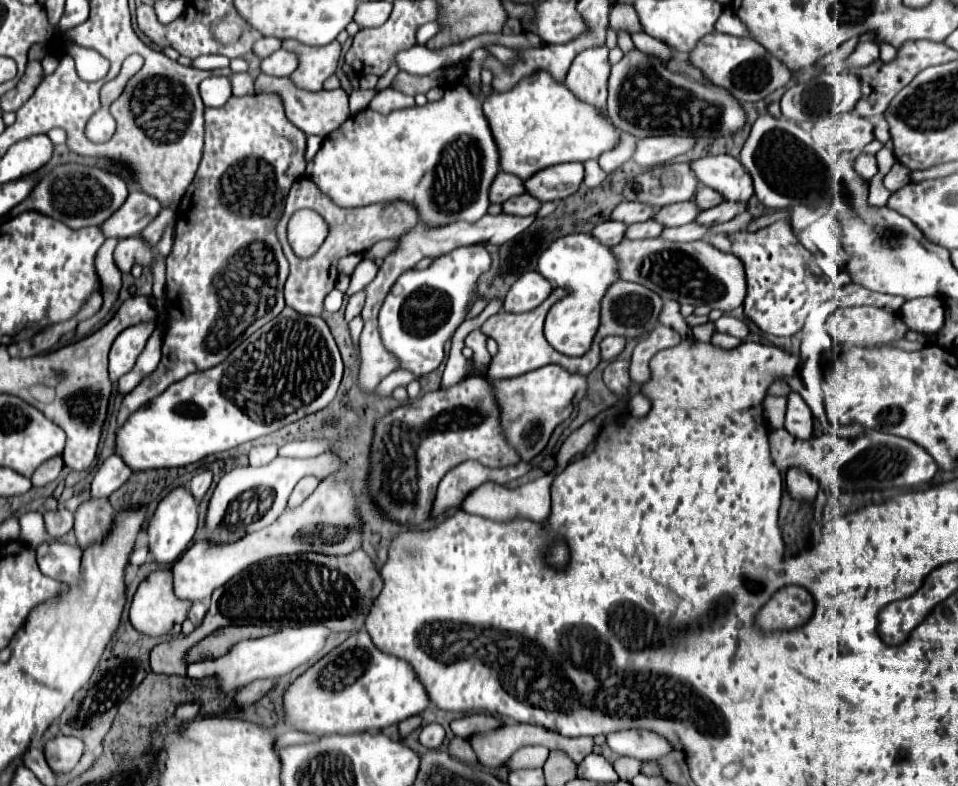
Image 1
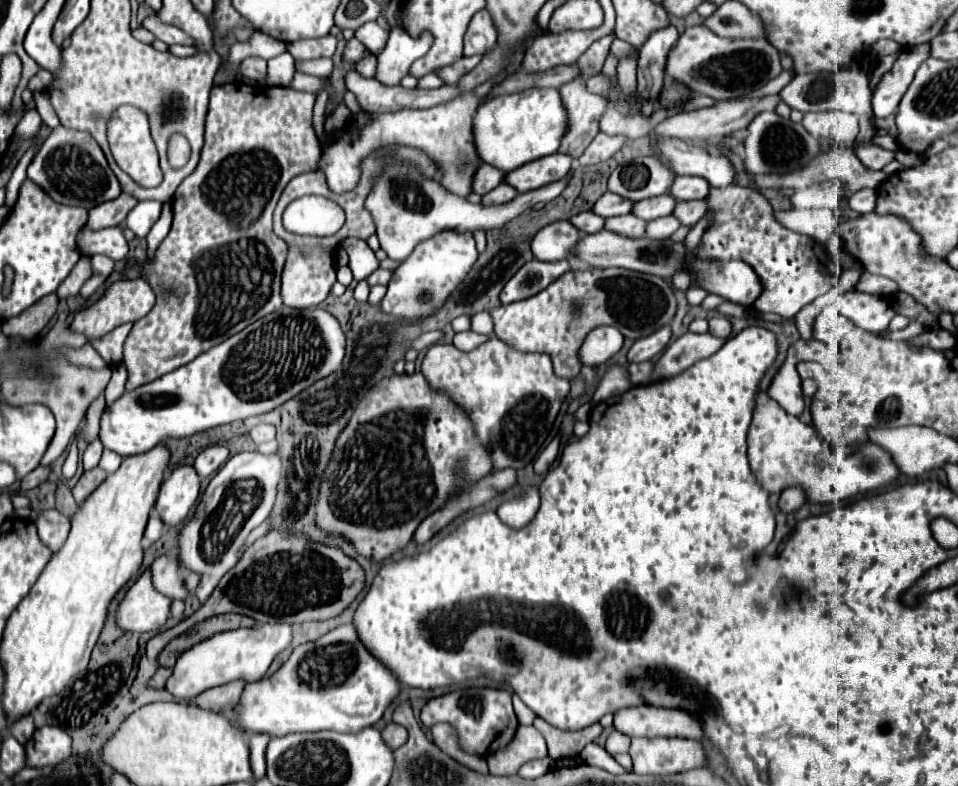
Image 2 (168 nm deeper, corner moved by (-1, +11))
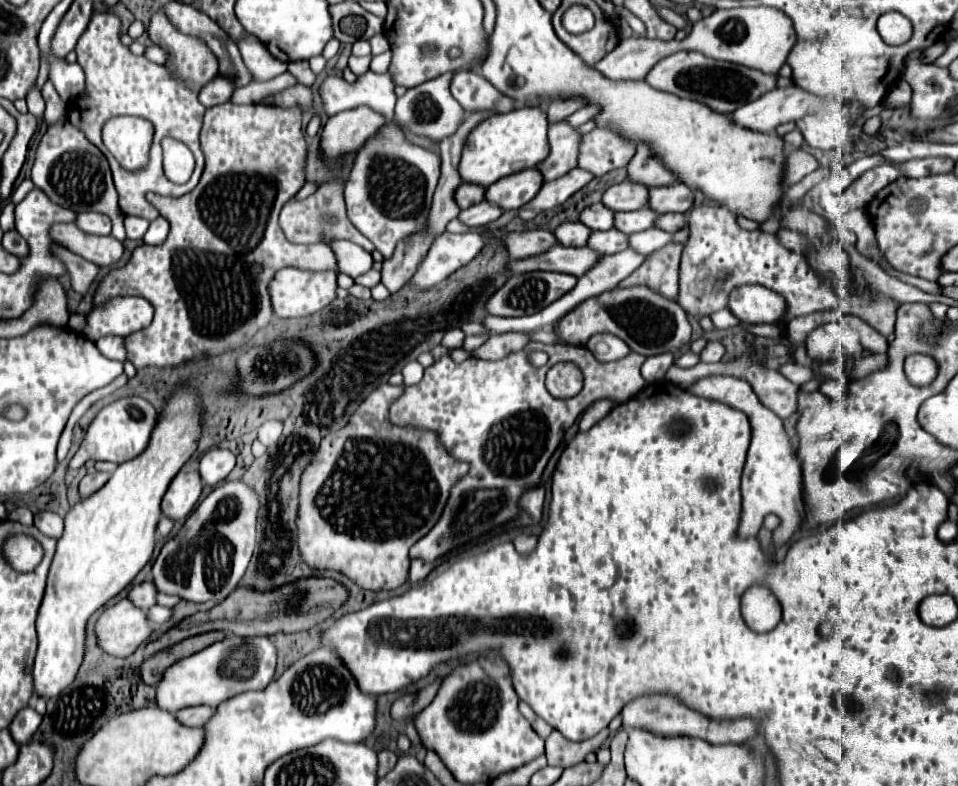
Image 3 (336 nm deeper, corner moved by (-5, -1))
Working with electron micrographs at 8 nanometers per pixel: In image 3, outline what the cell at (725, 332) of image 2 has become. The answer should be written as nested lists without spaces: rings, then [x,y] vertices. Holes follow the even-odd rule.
[[[709,341],[707,347],[701,351],[699,359],[701,359],[701,363],[717,363],[717,361],[721,361],[723,353],[725,353],[725,347],[721,343]]]

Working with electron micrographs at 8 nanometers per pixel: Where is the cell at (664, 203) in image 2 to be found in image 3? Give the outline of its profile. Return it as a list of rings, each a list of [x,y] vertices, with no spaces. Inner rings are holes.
[[[649,207],[645,209],[637,209],[637,211],[629,211],[629,213],[615,213],[613,215],[613,227],[621,233],[637,233],[637,231],[645,231],[649,227],[653,227],[657,219],[657,213],[651,211]]]

